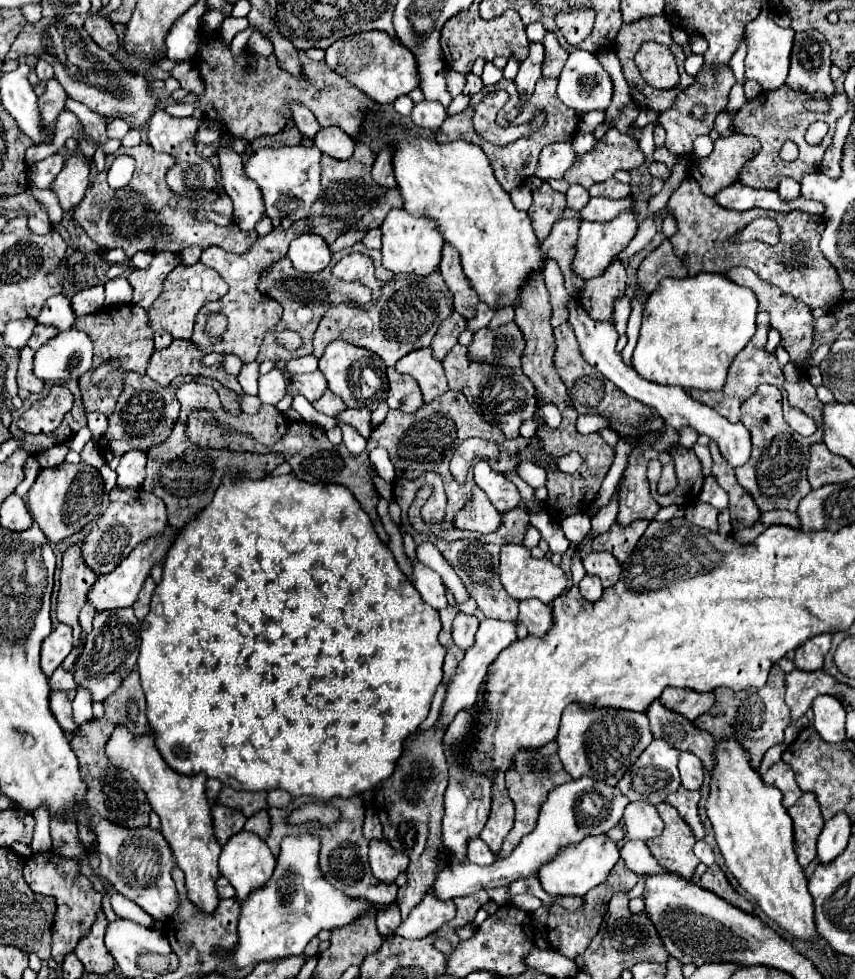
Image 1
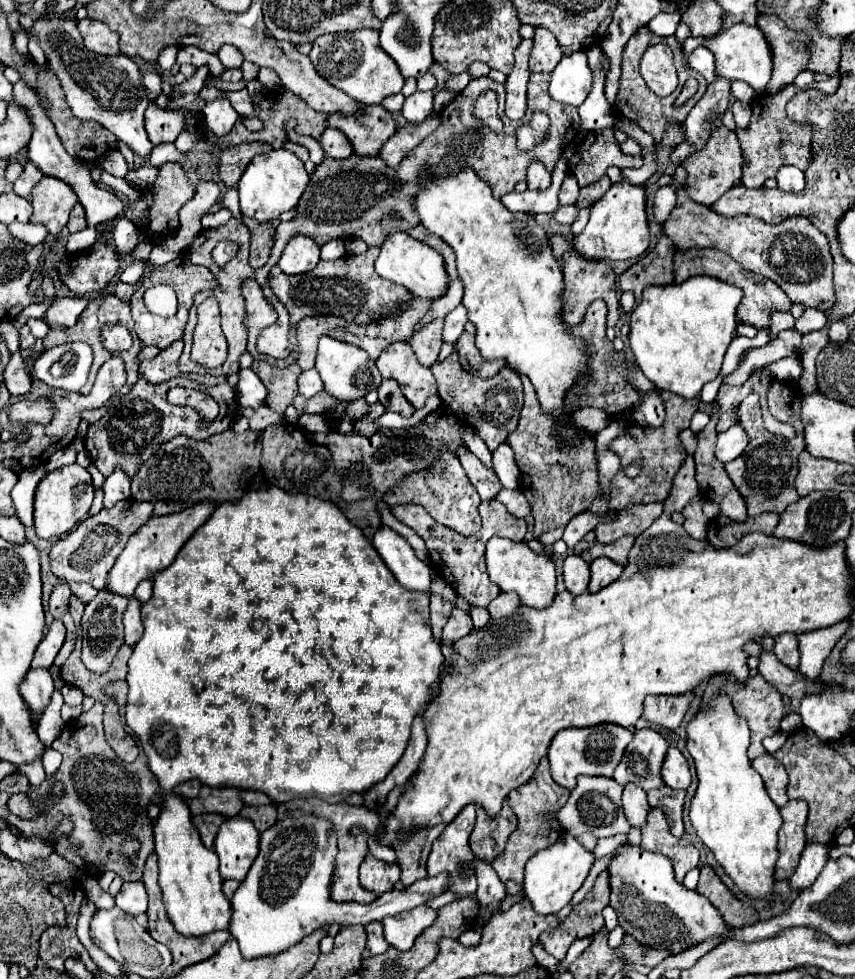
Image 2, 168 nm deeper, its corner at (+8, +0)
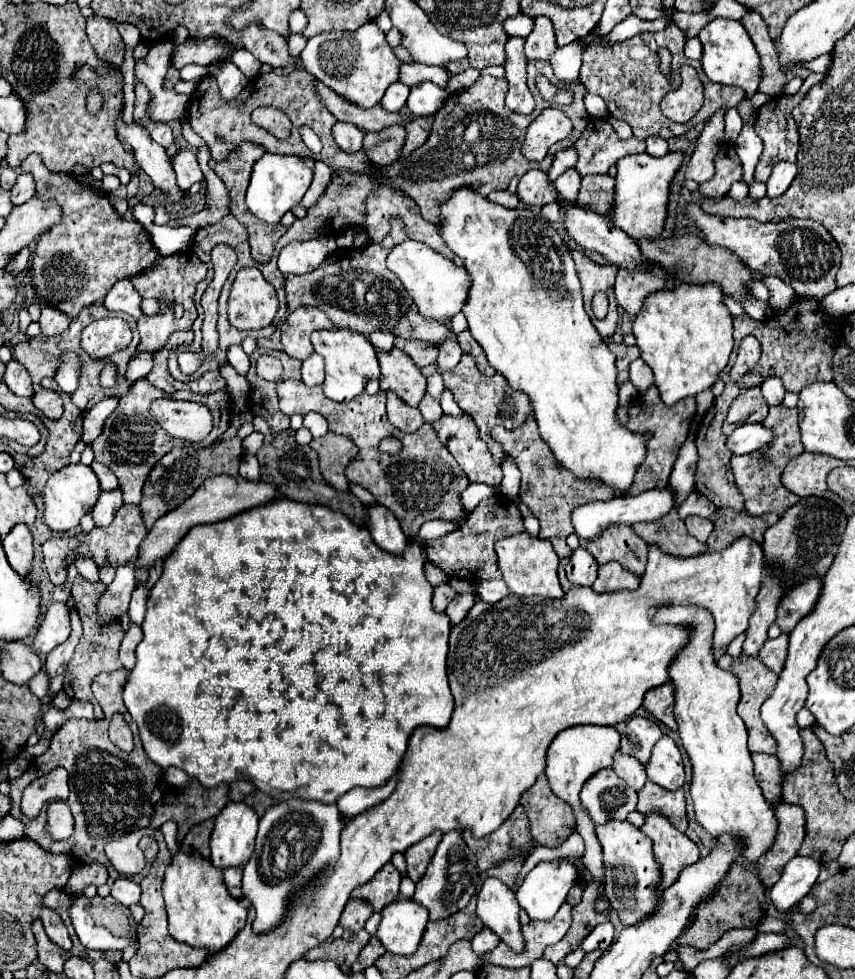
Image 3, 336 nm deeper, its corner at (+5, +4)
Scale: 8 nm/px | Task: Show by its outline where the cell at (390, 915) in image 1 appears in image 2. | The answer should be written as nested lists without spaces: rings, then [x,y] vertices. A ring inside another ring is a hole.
[[[372,922],[366,926],[366,932],[368,932],[368,944],[366,944],[366,950],[376,956],[376,954],[382,954],[388,950],[388,942],[384,938],[384,932],[382,932],[382,924],[380,922]]]

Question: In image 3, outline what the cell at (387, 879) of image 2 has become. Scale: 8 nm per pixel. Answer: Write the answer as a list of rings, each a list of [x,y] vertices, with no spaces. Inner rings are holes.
[[[387,864],[383,866],[383,870],[379,870],[379,874],[375,874],[371,882],[367,882],[367,886],[353,890],[351,896],[369,902],[375,912],[381,912],[383,906],[391,904],[399,896],[399,882],[401,874],[395,870],[393,864]]]

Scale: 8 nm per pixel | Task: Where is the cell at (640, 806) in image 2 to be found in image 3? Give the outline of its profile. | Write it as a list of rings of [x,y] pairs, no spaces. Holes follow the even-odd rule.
[[[621,750],[615,752],[615,764],[613,764],[613,770],[631,786],[635,788],[637,792],[643,788],[643,784],[647,782],[647,776],[645,776],[645,768],[643,764],[631,756],[631,754],[623,754]]]

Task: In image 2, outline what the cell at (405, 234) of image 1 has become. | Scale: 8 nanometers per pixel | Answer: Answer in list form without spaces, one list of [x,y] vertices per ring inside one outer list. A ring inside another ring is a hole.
[[[402,230],[396,234],[390,234],[384,240],[384,244],[380,246],[380,256],[376,260],[376,272],[382,278],[388,278],[390,282],[396,282],[396,284],[408,288],[416,296],[432,298],[432,300],[440,298],[446,292],[446,284],[448,284],[442,256],[436,250],[432,250],[430,246],[426,246],[424,242],[412,238],[410,234],[402,232]]]

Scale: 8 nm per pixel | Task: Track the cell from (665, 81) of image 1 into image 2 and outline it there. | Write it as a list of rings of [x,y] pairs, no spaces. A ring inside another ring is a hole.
[[[666,44],[650,46],[640,60],[640,74],[656,96],[670,96],[678,86],[672,50]]]

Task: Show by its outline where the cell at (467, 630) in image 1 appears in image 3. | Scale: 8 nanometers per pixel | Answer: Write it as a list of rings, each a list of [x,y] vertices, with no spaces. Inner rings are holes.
[[[457,592],[455,598],[449,602],[445,614],[451,618],[451,624],[461,622],[461,618],[467,616],[467,612],[471,610],[471,606],[475,604],[475,594],[473,592]]]

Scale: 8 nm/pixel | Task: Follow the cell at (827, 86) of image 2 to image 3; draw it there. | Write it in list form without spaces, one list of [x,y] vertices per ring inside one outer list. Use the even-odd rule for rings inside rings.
[[[809,74],[805,80],[803,80],[803,86],[799,90],[799,94],[795,96],[785,96],[785,94],[779,94],[779,96],[773,96],[769,98],[767,104],[763,104],[759,108],[759,114],[757,114],[757,124],[755,124],[755,132],[757,136],[763,140],[763,154],[759,156],[759,164],[755,168],[755,180],[759,182],[767,182],[769,174],[771,174],[771,168],[781,162],[781,160],[791,160],[795,162],[795,156],[797,156],[797,150],[799,150],[799,132],[797,132],[797,126],[795,126],[795,120],[791,116],[791,110],[805,98],[805,94],[815,86],[819,84],[821,80],[825,78],[825,74]]]

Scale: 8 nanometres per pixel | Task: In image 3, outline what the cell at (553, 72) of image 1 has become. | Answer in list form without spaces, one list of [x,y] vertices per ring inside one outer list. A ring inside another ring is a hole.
[[[537,16],[533,32],[525,38],[527,58],[535,58],[535,60],[549,58],[551,52],[555,52],[555,48],[557,44],[555,44],[555,32],[551,20],[547,16]]]

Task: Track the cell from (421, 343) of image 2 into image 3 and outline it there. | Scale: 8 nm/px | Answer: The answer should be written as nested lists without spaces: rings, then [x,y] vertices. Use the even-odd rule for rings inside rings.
[[[395,338],[395,348],[403,350],[415,362],[415,366],[419,366],[419,368],[433,364],[435,358],[437,358],[437,346],[427,346],[427,342]]]

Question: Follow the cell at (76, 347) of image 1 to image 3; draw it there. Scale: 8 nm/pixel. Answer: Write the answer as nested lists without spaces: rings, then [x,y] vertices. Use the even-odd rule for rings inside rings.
[[[63,354],[61,358],[61,366],[55,374],[55,380],[59,384],[59,388],[65,394],[73,394],[77,388],[77,380],[79,380],[79,358],[75,354]]]

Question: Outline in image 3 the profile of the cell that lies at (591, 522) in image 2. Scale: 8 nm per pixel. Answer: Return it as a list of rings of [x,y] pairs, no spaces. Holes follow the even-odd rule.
[[[655,488],[655,490],[647,490],[639,496],[625,496],[625,498],[613,498],[609,502],[591,502],[591,504],[583,504],[575,508],[573,518],[573,526],[575,526],[575,534],[583,540],[591,540],[595,536],[599,536],[607,526],[611,524],[637,524],[637,522],[655,522],[659,518],[663,518],[665,514],[669,514],[675,508],[675,492],[671,488]]]

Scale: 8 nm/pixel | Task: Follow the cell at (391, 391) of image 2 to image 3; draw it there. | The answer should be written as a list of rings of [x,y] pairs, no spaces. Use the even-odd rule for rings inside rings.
[[[387,392],[387,418],[395,428],[407,434],[415,432],[425,422],[417,408],[407,406],[401,398],[397,398],[397,394],[391,394],[391,392]]]

